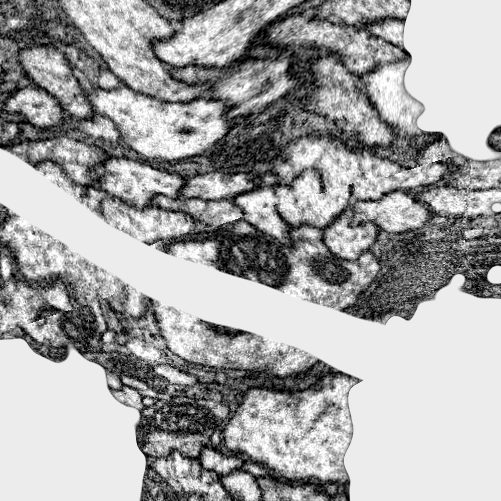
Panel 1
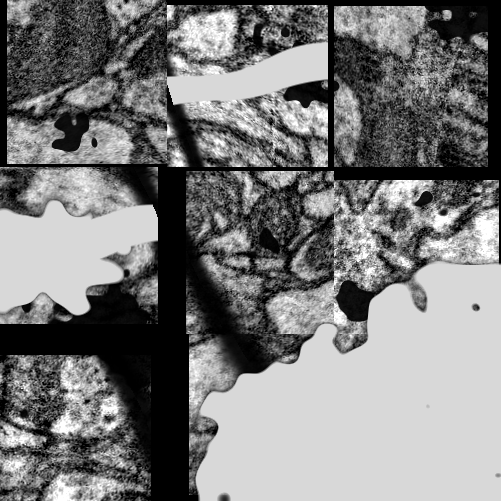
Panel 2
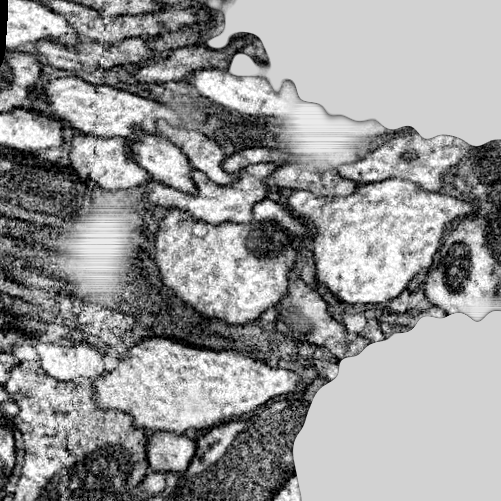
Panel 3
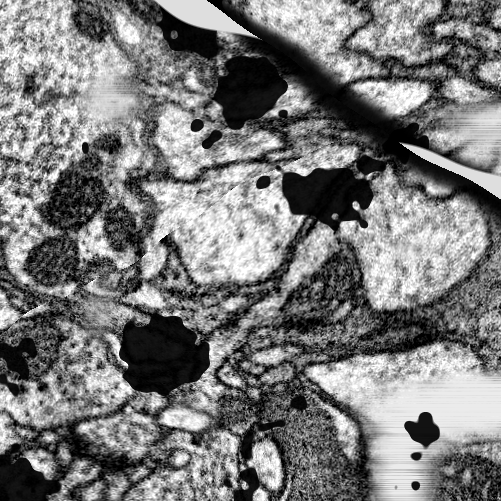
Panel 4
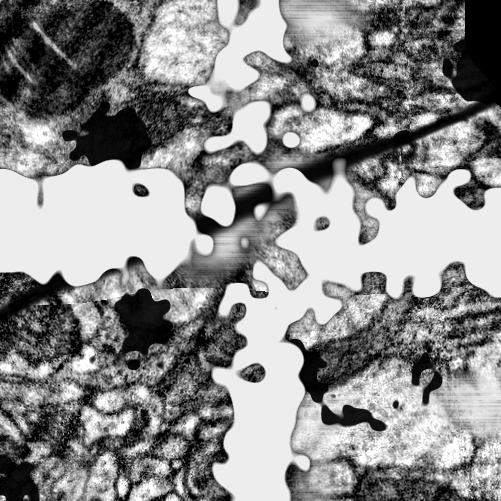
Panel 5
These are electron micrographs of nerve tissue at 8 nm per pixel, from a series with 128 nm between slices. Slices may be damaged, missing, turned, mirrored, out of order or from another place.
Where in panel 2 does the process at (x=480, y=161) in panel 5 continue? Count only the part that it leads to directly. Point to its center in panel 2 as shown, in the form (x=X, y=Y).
(x=297, y=110)

